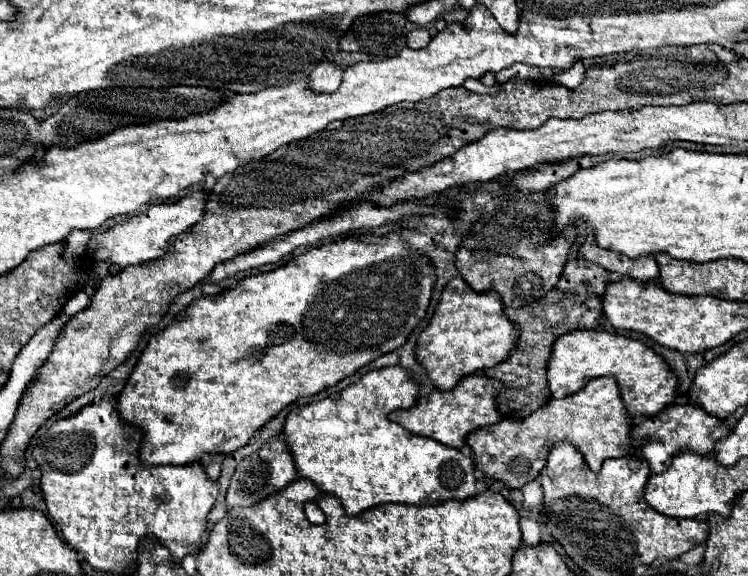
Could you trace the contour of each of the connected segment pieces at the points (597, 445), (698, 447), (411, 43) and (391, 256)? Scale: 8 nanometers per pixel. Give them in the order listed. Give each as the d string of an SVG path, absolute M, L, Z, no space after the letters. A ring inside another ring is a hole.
M603 376L589 380L585 388L567 398L549 400L527 418L503 418L493 426L485 426L481 430L477 428L467 436L467 446L473 452L473 462L477 470L481 470L485 478L499 482L509 490L515 490L523 488L527 482L539 476L549 450L557 442L573 444L583 454L587 466L593 472L597 472L607 458L621 458L625 454L631 454L631 424L633 420L625 412L617 382L611 376Z
M677 404L663 410L663 420L647 418L636 425L631 432L631 438L637 446L637 456L647 460L653 474L661 474L669 468L673 456L681 452L695 452L701 456L709 454L713 452L715 442L719 438L725 438L729 432L731 428L727 428L721 418L705 412L703 408L697 408L695 404ZM640 438L649 438L649 442L643 442Z
M415 28L415 30L411 30L407 34L407 46L413 48L413 50L425 48L429 44L429 40L431 40L431 36L429 36L429 32L425 28Z
M361 234L361 236L345 236L345 238L339 238L325 246L311 248L311 250L303 252L301 256L289 260L287 266L279 266L277 270L271 270L271 272L259 272L255 276L247 276L231 290L225 290L217 296L203 296L203 298L195 300L183 312L179 312L167 328L163 328L161 332L157 332L149 338L145 350L141 352L137 364L133 366L129 380L125 382L125 388L117 396L117 410L119 410L121 418L127 424L133 424L141 430L141 448L139 448L141 464L145 464L145 466L163 466L163 464L185 466L185 464L199 462L205 454L227 456L227 454L239 450L241 446L245 446L249 442L249 438L267 420L271 420L277 412L281 412L291 402L295 402L303 396L319 394L321 390L335 386L339 380L351 376L361 366L373 362L381 354L393 352L399 346L403 346L407 336L413 332L413 328L425 316L433 284L435 284L433 264L423 254L409 250L399 234L389 234L389 236Z

